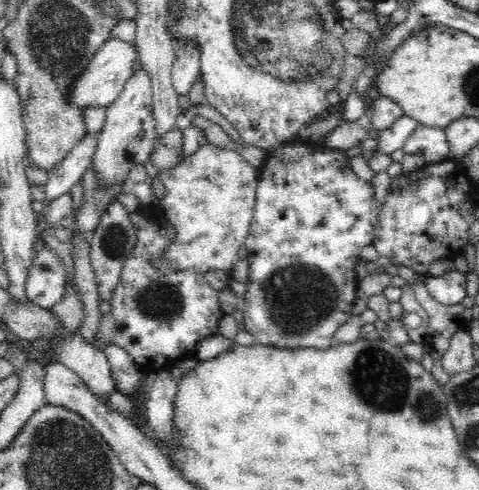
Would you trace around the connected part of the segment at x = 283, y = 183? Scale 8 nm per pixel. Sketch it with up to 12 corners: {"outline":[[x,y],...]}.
{"outline":[[343,150],[259,168],[246,338],[327,349],[381,205]]}

